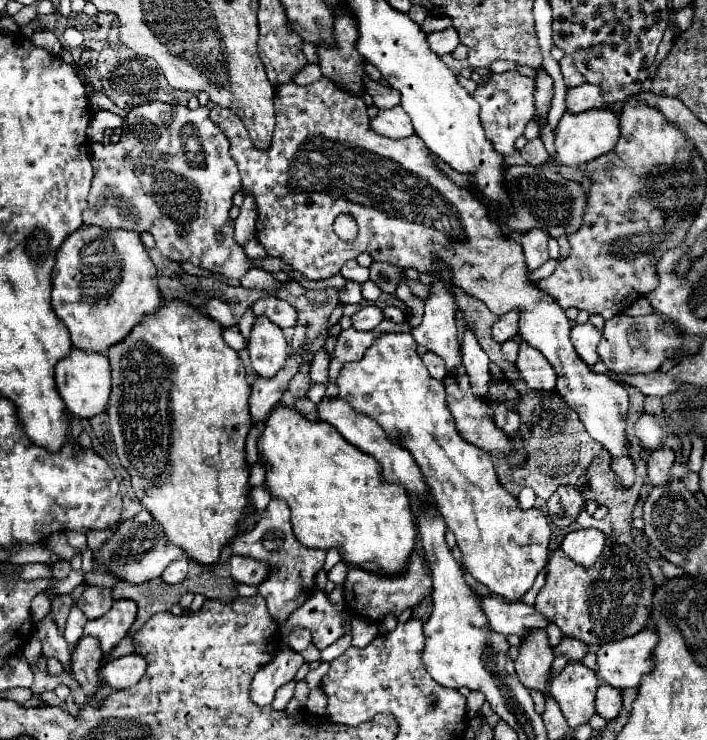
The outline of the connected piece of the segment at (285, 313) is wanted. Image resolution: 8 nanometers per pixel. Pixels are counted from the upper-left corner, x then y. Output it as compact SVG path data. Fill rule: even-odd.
M265 296L265 298L257 300L253 304L253 314L255 314L255 318L261 318L261 316L269 318L279 328L289 328L289 326L297 324L295 308L275 296Z

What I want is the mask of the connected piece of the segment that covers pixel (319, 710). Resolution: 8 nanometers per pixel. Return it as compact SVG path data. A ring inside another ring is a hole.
M321 688L311 690L309 692L309 700L307 700L307 710L315 716L323 716L325 714L325 694L321 692Z

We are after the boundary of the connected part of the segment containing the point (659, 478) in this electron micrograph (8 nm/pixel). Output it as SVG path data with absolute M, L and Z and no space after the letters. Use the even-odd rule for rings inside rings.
M659 446L659 448L651 448L647 450L647 474L653 480L653 486L661 486L667 484L667 476L669 470L675 462L675 452L667 446Z

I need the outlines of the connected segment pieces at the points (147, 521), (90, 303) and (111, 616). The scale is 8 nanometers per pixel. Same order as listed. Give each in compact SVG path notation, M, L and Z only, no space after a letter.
M141 510L137 516L119 522L113 536L97 552L93 552L93 562L125 582L143 584L147 580L159 578L167 568L167 564L171 564L181 556L185 556L185 552L175 544L171 544L169 540L165 540L161 526L153 520L153 516L147 510Z
M81 226L59 248L57 264L53 270L51 306L57 318L67 326L75 348L85 352L107 354L113 344L123 342L129 332L141 324L147 314L155 314L161 306L161 294L157 288L157 270L145 252L139 232L121 230L121 234L107 234L97 226Z
M117 600L117 606L113 606L109 614L85 624L85 636L97 638L101 642L103 654L111 654L111 650L127 636L133 622L131 618L135 616L137 604L133 600Z

